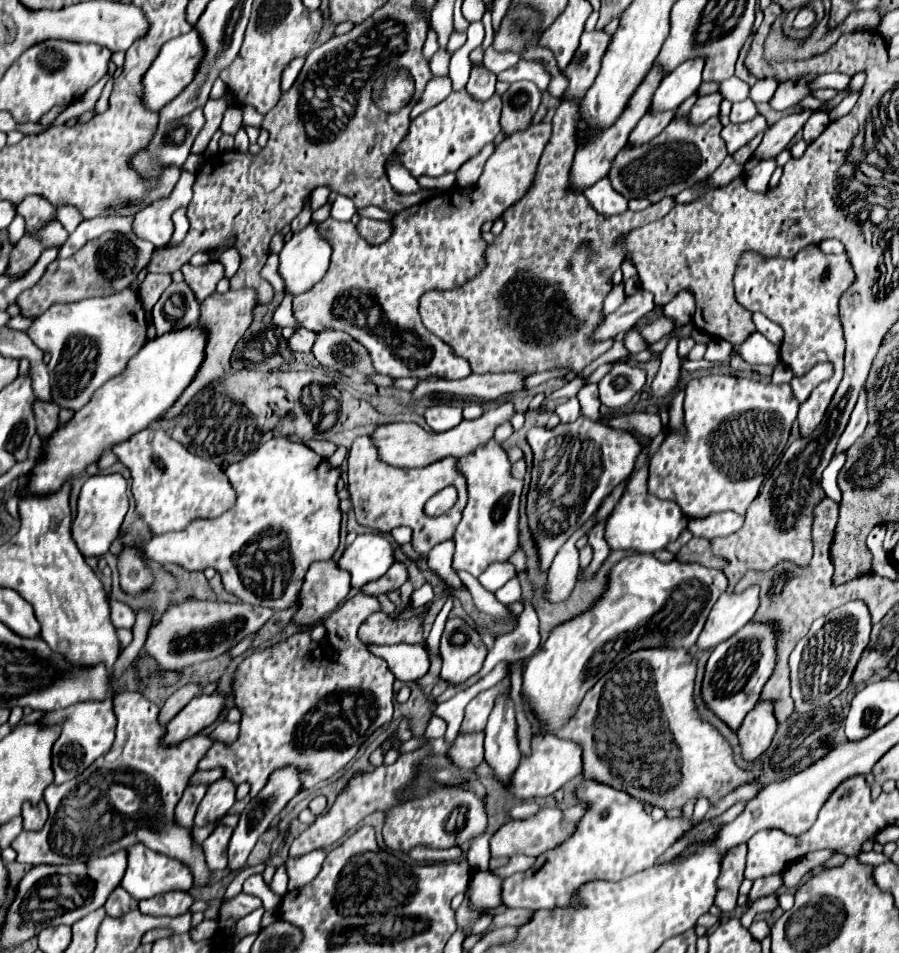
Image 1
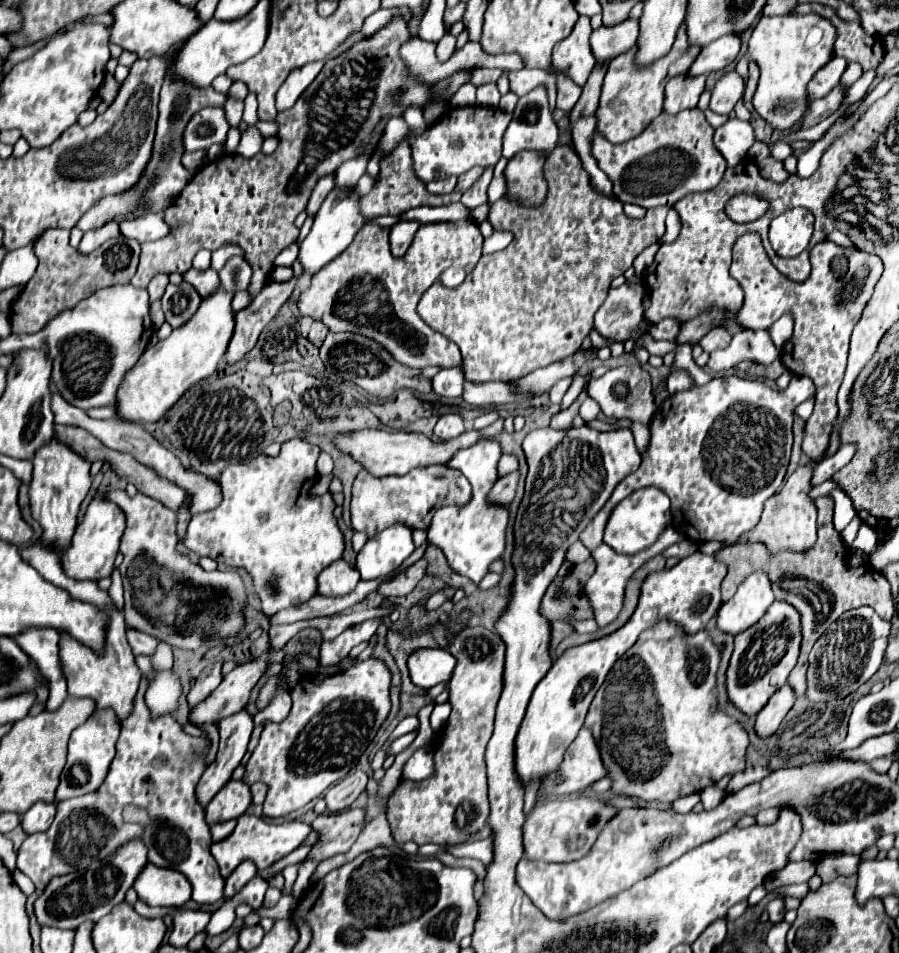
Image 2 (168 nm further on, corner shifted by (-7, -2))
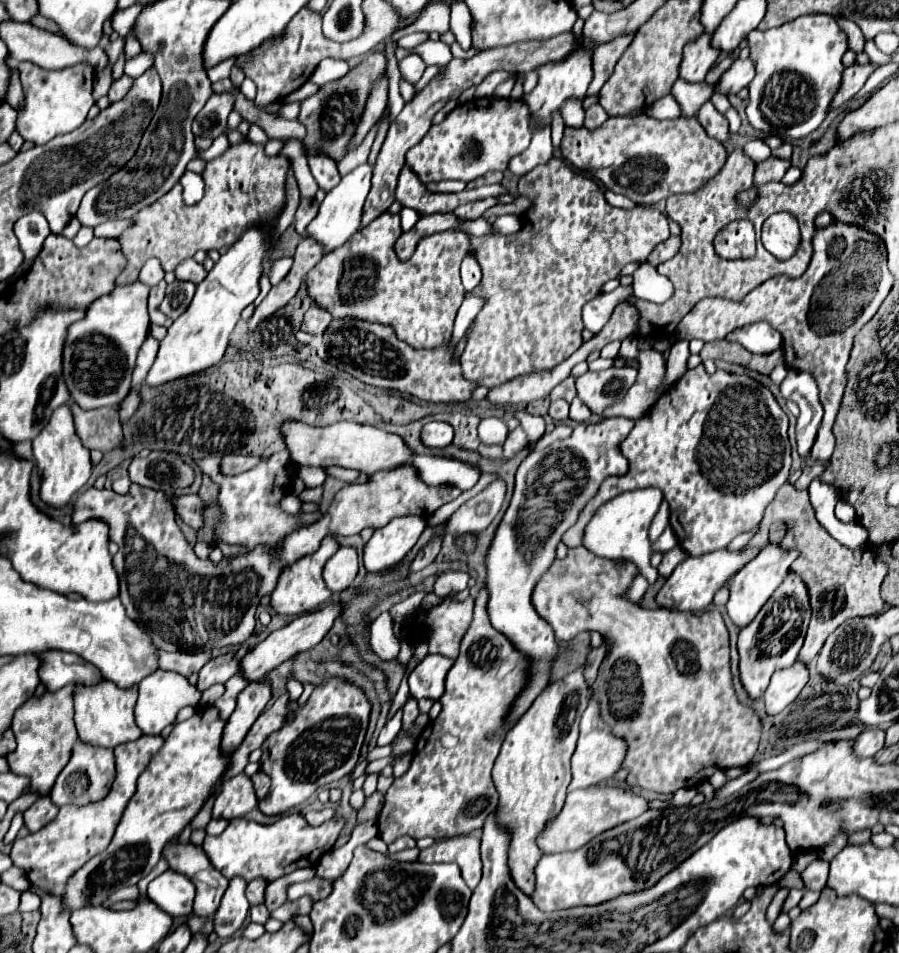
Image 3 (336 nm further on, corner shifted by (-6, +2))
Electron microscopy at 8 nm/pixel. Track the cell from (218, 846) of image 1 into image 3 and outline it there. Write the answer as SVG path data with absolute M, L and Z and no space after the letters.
M288 813L270 825L260 825L248 819L234 819L222 835L206 835L202 849L214 869L218 869L226 879L242 877L246 883L250 883L252 879L262 877L266 883L272 883L300 867L316 867L318 859L334 847L344 823L344 819L334 817L324 825L312 827L302 813Z

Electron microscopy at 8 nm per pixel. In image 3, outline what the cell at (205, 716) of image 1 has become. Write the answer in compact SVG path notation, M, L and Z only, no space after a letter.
M334 603L334 605L326 605L324 609L318 609L318 611L312 611L312 613L304 613L300 617L296 617L290 625L274 631L272 635L268 635L266 641L262 641L256 649L252 649L240 663L240 671L242 675L248 679L248 681L262 681L266 677L266 673L274 667L278 667L280 663L284 663L286 659L294 657L296 653L302 653L302 651L308 651L312 647L316 647L324 637L326 633L332 629L334 621L342 615L344 611L344 605L342 603Z

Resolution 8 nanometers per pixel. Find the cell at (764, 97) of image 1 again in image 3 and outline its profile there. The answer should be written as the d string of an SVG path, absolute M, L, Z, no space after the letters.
M822 15L798 17L798 21L790 21L780 27L758 33L756 31L758 29L754 29L748 35L750 59L756 63L758 73L750 83L746 117L754 129L764 131L768 135L792 137L792 139L806 137L814 129L818 129L824 117L830 113L830 103L842 83L842 73L844 73L842 55L848 51L848 37L840 29L834 17L822 17Z

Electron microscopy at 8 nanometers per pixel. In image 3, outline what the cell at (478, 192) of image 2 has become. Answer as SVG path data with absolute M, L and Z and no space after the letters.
M488 197L488 199L482 199L482 201L474 201L474 203L466 203L466 205L460 205L454 215L458 219L464 219L464 221L472 221L472 219L480 219L484 215L486 209L498 205L500 201L496 201L494 197Z

